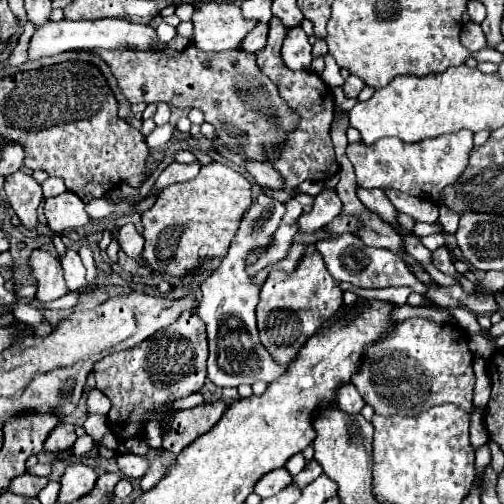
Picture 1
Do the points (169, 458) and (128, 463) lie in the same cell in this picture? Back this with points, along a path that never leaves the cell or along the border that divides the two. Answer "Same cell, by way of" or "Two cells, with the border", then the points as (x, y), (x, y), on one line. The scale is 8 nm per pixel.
Two cells, with the border (141, 478), (143, 478), (143, 475), (145, 475), (148, 469), (148, 463), (146, 462), (146, 459), (143, 456)

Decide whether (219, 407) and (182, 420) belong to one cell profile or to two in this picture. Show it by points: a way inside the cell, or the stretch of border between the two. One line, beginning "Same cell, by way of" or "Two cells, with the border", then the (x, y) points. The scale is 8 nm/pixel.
Same cell, by way of (200, 414)

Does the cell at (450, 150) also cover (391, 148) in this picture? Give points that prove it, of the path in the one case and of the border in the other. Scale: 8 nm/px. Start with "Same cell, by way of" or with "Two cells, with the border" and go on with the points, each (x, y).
Same cell, by way of (457, 160), (434, 178)

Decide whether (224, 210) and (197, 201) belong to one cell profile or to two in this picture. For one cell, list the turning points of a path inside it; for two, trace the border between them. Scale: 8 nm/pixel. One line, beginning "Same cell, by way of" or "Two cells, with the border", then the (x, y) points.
Same cell, by way of (211, 205)

